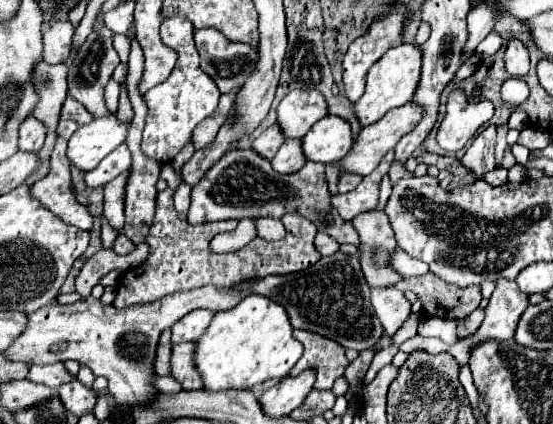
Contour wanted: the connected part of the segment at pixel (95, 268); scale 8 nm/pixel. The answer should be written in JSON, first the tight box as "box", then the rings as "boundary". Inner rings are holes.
{"box":[76,243,148,299],"boundary":[[[144,243],[136,245],[134,251],[124,255],[124,257],[116,255],[112,249],[100,249],[80,269],[80,273],[76,277],[76,291],[82,295],[82,299],[90,297],[90,291],[92,291],[92,297],[100,299],[102,293],[104,293],[104,287],[98,285],[98,283],[106,273],[110,273],[114,269],[128,271],[128,269],[140,265],[144,261],[144,257],[148,257],[148,245],[144,245]]]}

